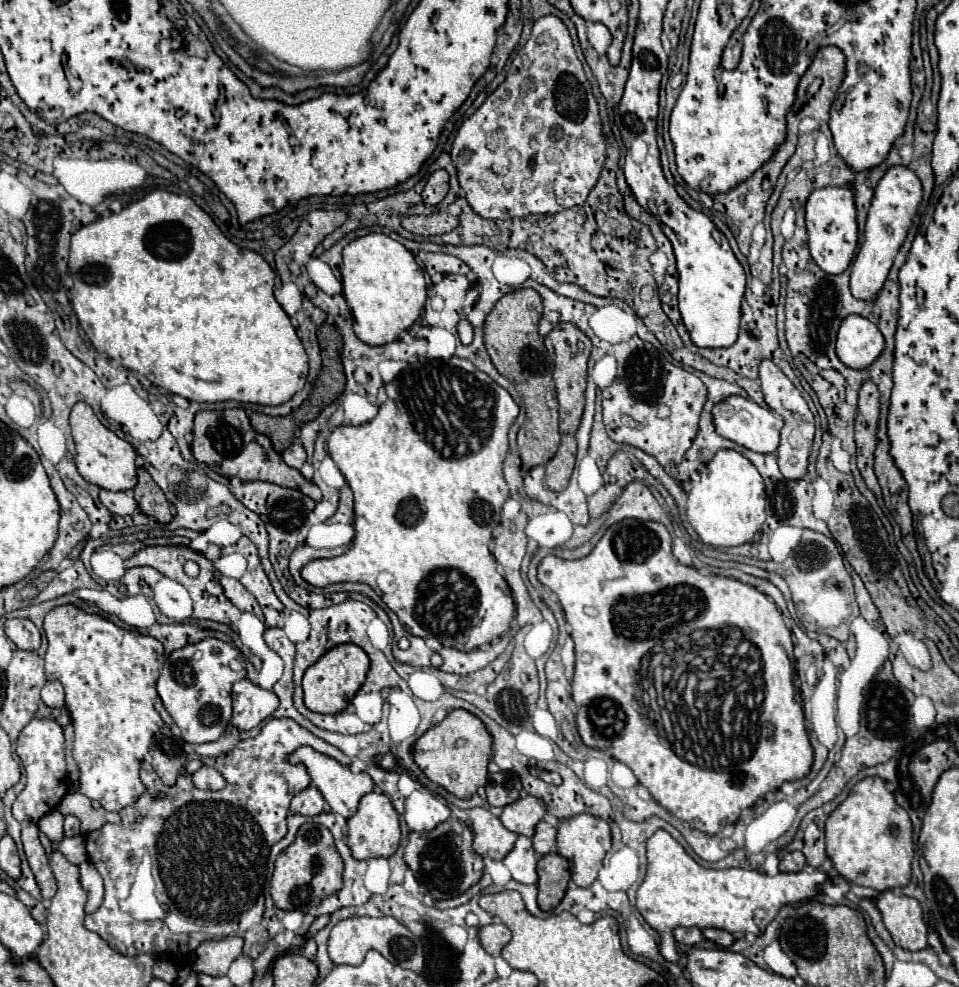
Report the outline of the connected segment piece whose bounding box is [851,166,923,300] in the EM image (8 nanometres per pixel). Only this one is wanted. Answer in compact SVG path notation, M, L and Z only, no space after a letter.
M893 166L881 178L879 186L875 188L875 196L873 196L873 202L869 208L865 240L851 266L851 294L855 298L873 300L875 292L877 294L881 292L881 288L889 276L889 270L893 266L893 260L895 260L901 244L905 242L911 222L917 214L917 208L921 202L921 192L923 192L923 188L921 188L919 178L907 166Z

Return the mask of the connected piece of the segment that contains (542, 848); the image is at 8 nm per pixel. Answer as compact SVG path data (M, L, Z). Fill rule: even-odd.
M539 822L533 834L533 848L537 854L549 854L555 848L555 836L557 836L557 828L547 824L547 822Z

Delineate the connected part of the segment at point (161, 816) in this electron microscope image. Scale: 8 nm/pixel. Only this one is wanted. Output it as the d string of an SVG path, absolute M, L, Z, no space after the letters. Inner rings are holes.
M291 718L269 720L261 728L257 738L241 740L231 752L227 752L227 756L219 756L215 760L215 768L219 768L219 772L227 780L227 786L219 792L201 792L199 788L195 788L191 776L179 776L173 786L167 786L159 780L153 766L149 762L143 762L141 764L141 780L145 784L145 792L135 802L135 806L127 806L127 808L121 810L123 822L119 826L117 824L105 824L101 830L89 832L85 836L89 862L97 868L97 872L101 874L103 884L105 884L103 902L93 914L85 916L85 928L99 934L113 950L117 950L125 956L137 956L137 954L145 954L145 952L153 954L153 952L163 950L163 934L155 934L155 928L153 928L151 922L149 924L147 922L137 924L137 920L133 920L129 914L119 910L119 900L129 896L129 888L133 884L137 864L141 862L141 858L145 854L149 854L153 858L153 876L155 876L155 882L157 882L155 892L157 892L157 898L167 900L165 908L175 908L177 912L189 914L191 922L195 922L199 926L215 926L215 924L227 922L229 934L245 938L243 954L257 958L263 952L265 942L269 940L265 926L261 926L263 886L267 882L269 850L275 842L279 842L287 834L285 818L287 818L287 808L289 808L291 798L311 784L311 776L307 774L307 770L301 764L291 766L285 756L295 752L299 746L305 746L305 744L327 754L327 756L333 756L337 762L341 762L345 766L349 764L349 758L339 748L335 748L335 746L327 744L325 740L313 736L309 730L301 728ZM159 790L163 790L167 794L165 800L155 798ZM131 852L135 854L133 864L127 860L127 856Z

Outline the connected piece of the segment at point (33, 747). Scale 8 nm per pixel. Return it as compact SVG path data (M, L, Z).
M33 718L21 732L17 742L17 756L21 758L27 772L27 786L13 802L13 816L17 820L41 818L47 810L53 810L55 804L67 792L67 770L65 770L65 752L63 752L63 728L55 720L37 720Z

